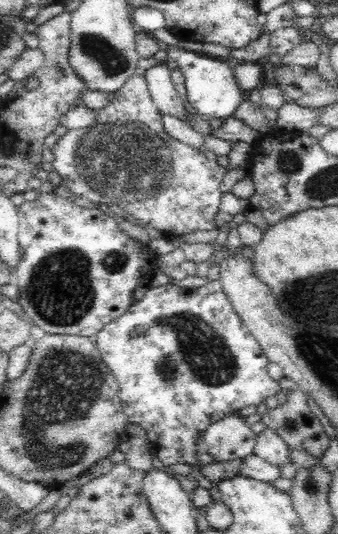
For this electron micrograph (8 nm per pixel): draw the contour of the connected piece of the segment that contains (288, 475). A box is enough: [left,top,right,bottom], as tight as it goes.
[253,427,298,479]

